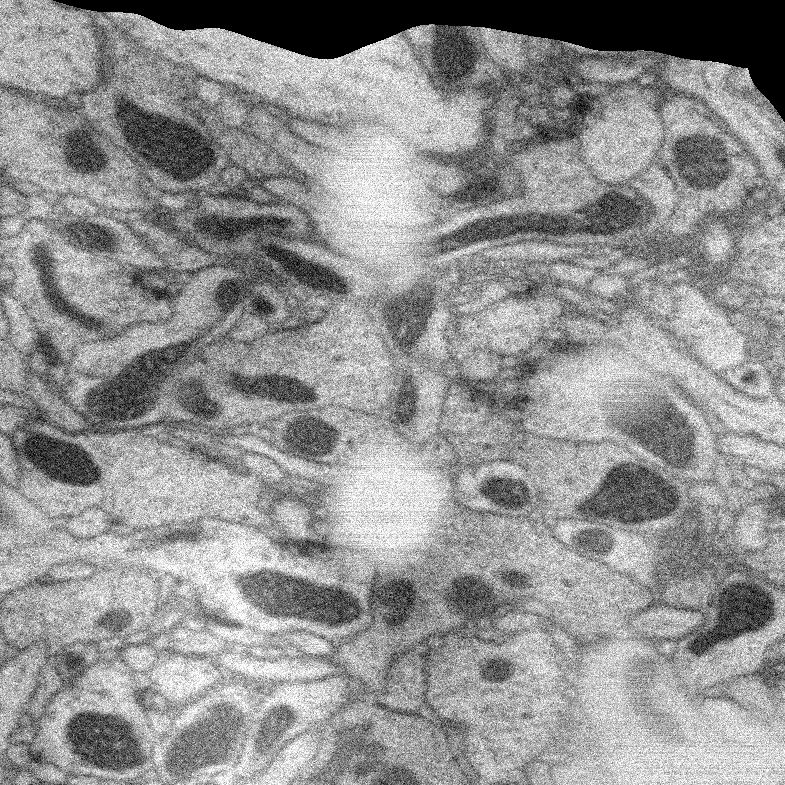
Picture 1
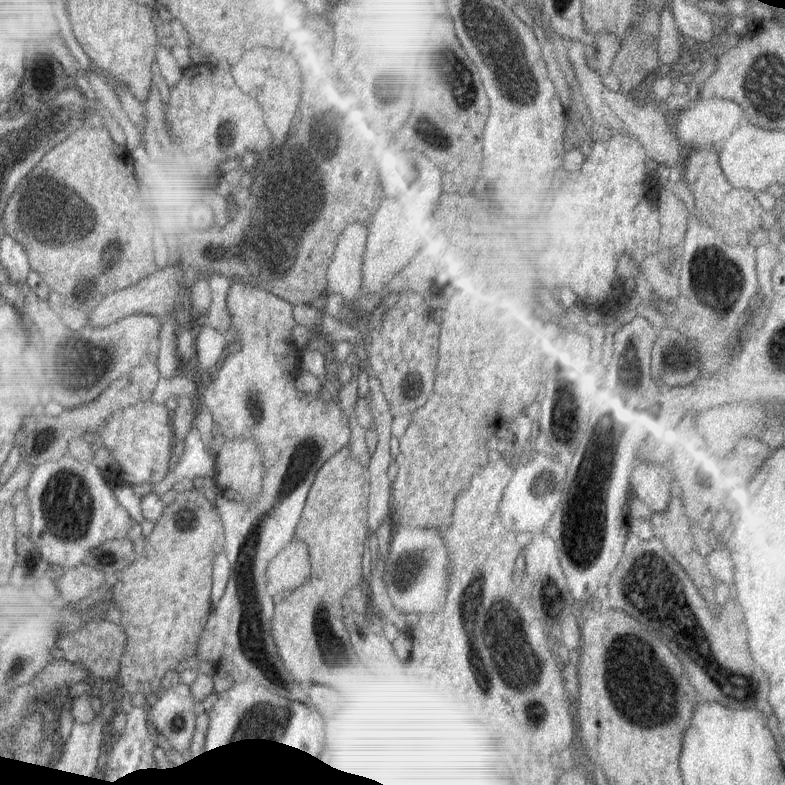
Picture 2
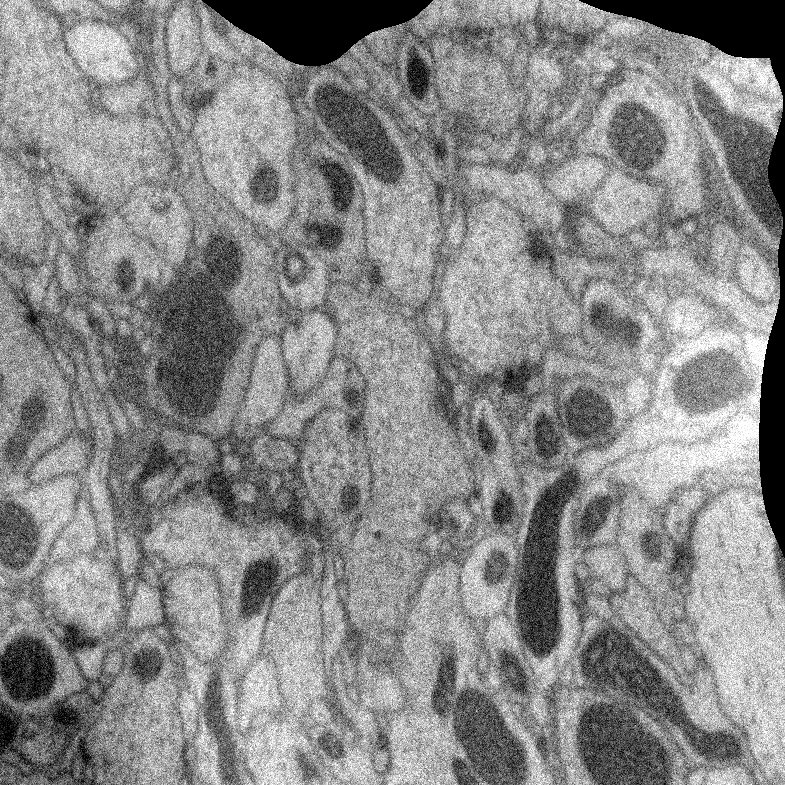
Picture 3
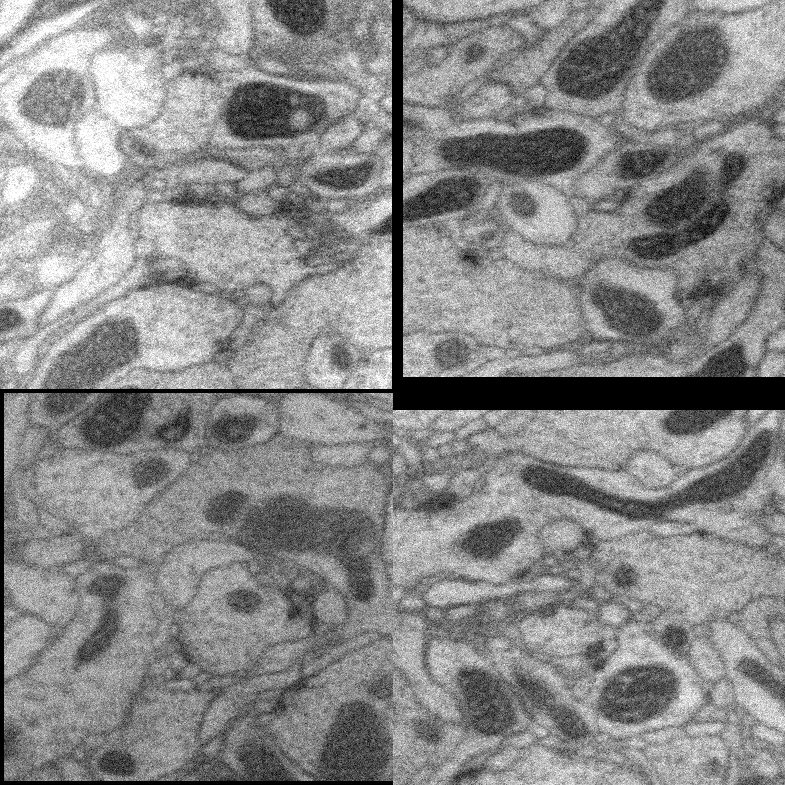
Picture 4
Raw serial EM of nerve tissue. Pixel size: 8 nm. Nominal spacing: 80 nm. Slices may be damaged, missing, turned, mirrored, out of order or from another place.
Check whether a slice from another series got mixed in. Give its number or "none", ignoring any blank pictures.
none

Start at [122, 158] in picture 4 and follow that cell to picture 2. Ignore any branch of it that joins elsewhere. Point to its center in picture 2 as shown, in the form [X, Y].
[709, 120]

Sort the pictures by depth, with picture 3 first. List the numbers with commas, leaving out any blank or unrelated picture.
3, 2, 4, 1

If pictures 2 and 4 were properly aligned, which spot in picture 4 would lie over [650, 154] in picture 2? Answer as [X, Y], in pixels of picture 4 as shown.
[150, 201]

